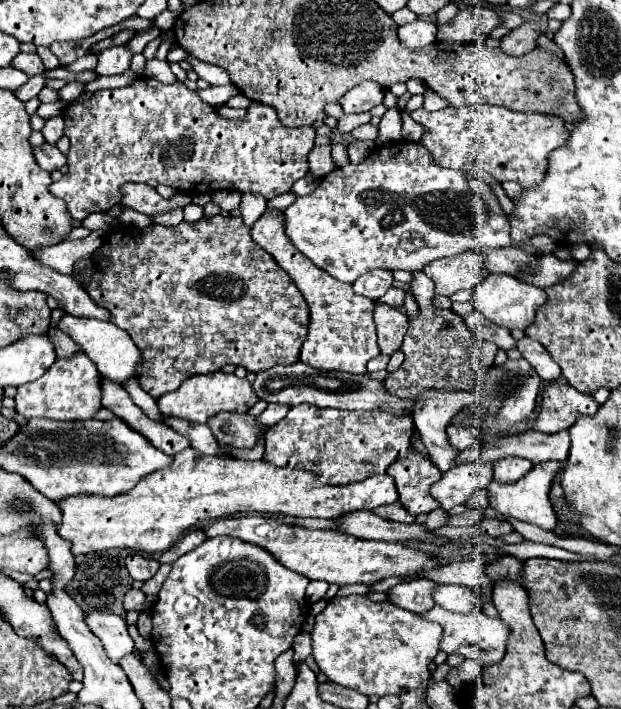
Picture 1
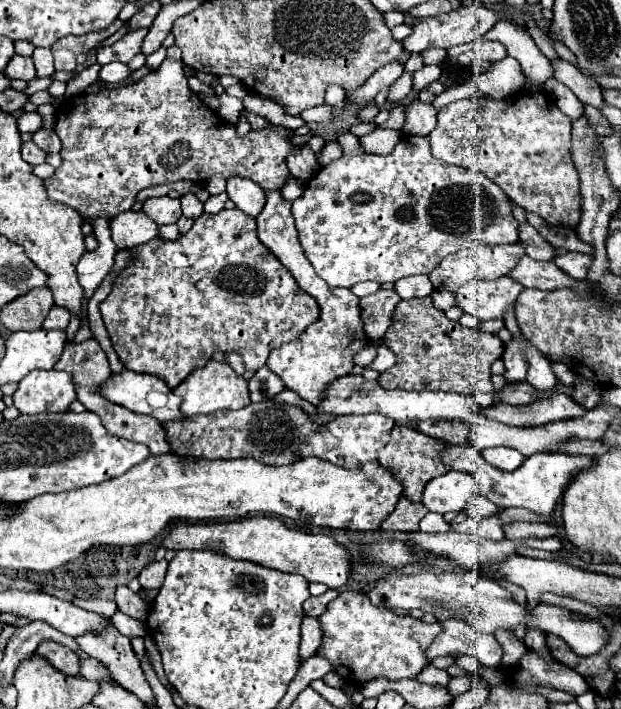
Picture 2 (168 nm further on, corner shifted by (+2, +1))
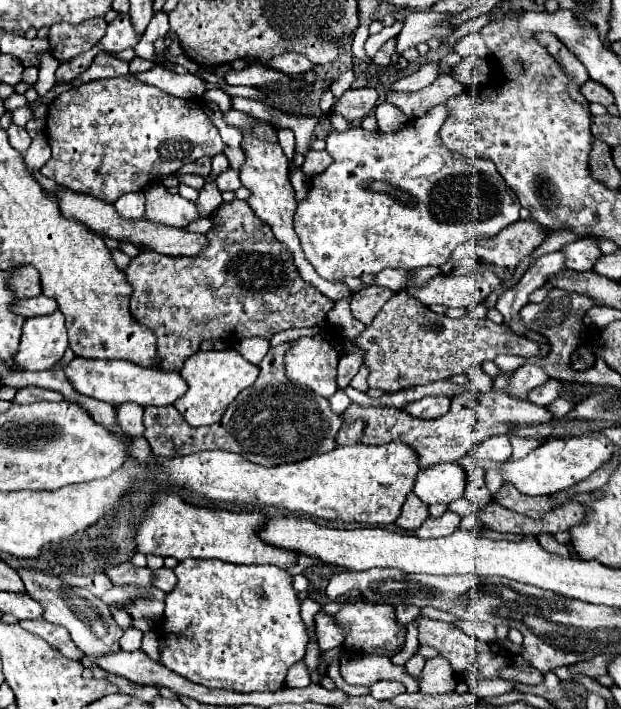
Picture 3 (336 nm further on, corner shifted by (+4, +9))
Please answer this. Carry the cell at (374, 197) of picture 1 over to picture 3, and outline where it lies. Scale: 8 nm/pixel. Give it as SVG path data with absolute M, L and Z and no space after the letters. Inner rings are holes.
M440 103L396 133L372 133L356 127L348 131L332 131L328 135L326 151L332 155L334 163L328 171L312 179L310 191L306 199L298 203L294 215L294 229L300 237L304 255L320 277L342 281L344 277L360 277L364 273L376 275L386 267L440 267L458 245L474 239L492 239L504 227L520 219L520 203L490 159L468 157L466 163L462 155L452 153L442 145L440 127L448 115L448 107ZM426 157L434 159L428 169L424 169L422 163Z

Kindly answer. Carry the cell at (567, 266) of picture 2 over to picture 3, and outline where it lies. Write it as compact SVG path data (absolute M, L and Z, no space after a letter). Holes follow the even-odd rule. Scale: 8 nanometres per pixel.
M592 237L576 239L574 243L568 243L562 251L566 255L566 269L572 271L592 271L594 263L602 255L598 249L598 241Z

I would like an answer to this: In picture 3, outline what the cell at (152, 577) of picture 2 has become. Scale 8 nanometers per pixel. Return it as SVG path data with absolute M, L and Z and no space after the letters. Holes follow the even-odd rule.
M166 567L156 569L156 571L154 571L154 585L156 585L158 589L170 593L170 591L176 587L176 575L174 575L174 571L172 571L172 569L166 569Z

